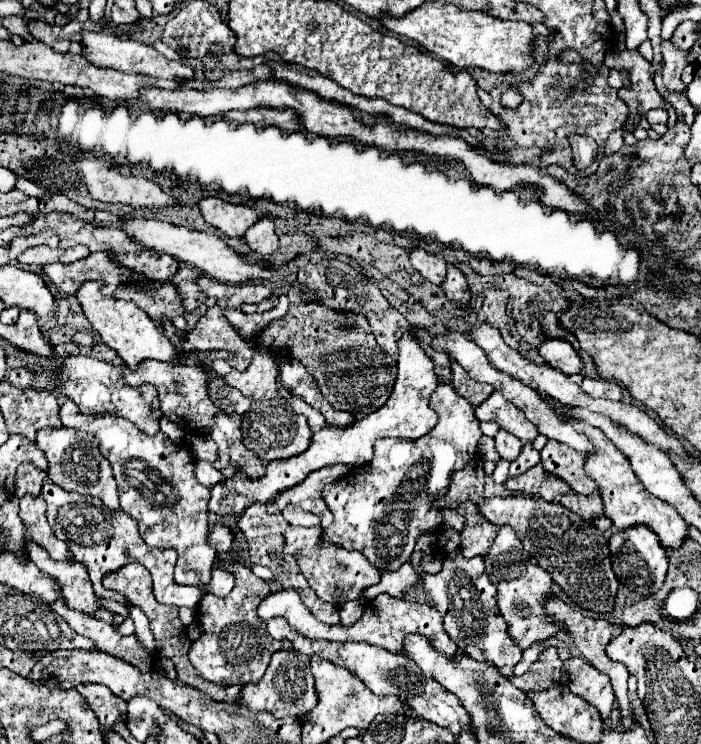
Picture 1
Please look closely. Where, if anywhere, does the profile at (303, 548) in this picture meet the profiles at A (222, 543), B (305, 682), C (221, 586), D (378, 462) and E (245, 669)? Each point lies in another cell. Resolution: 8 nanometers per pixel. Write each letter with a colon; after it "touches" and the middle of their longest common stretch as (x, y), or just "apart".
A: apart
B: apart
C: apart
D: touches (348, 550)
E: apart

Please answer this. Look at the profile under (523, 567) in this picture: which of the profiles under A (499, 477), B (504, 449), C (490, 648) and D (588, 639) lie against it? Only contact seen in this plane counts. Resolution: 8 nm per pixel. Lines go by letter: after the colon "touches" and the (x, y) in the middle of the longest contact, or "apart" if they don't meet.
A: apart
B: apart
C: touches (498, 607)
D: touches (552, 616)

